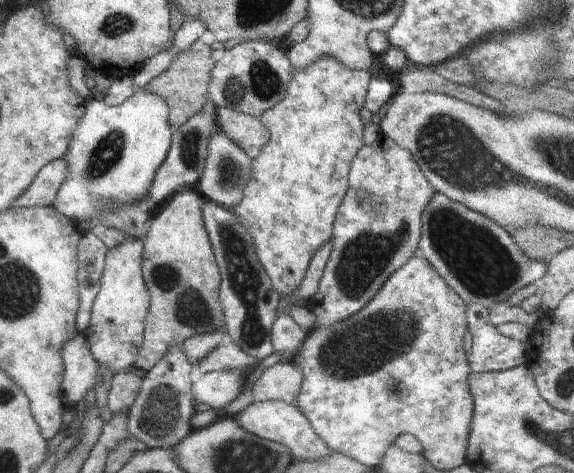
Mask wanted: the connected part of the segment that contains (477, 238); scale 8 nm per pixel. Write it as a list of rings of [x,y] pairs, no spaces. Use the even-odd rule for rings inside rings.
[[[436,191],[422,213],[418,249],[418,255],[435,268],[466,306],[474,303],[489,308],[506,303],[509,296],[543,279],[547,272],[546,262],[527,258],[513,238],[493,220]]]

